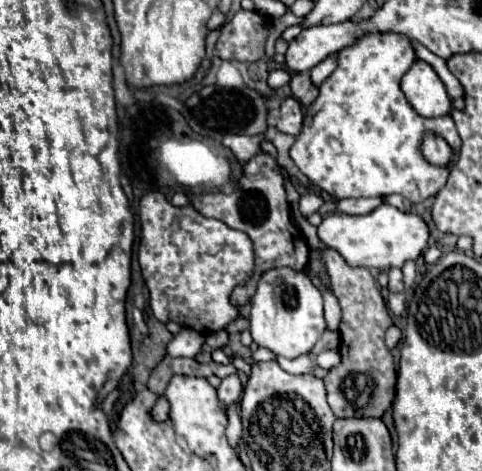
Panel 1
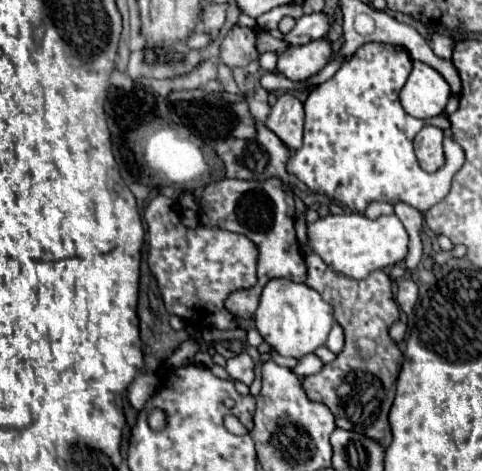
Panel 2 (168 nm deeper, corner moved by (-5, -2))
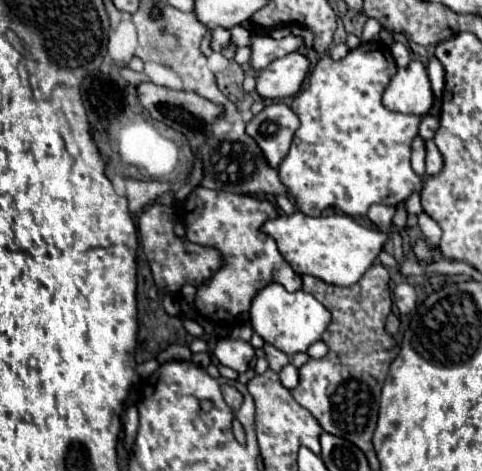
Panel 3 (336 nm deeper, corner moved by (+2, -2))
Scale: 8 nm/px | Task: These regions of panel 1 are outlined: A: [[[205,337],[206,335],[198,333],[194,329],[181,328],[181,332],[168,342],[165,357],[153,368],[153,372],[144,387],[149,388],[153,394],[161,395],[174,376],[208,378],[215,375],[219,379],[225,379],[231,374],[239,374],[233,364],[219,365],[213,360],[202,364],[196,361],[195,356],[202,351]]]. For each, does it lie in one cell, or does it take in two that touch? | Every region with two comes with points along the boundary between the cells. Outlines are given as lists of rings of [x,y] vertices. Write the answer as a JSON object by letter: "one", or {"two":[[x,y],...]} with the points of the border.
{"A":{"two":[[166,354],[176,357],[194,358]]}}

